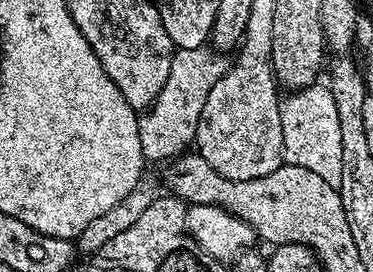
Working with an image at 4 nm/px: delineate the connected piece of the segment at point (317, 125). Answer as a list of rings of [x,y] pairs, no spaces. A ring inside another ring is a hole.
[[[326,84],[309,85],[288,94],[281,101],[280,123],[283,130],[282,160],[291,166],[304,167],[320,175],[327,183],[340,188],[342,183],[343,147],[339,113],[334,96]]]

